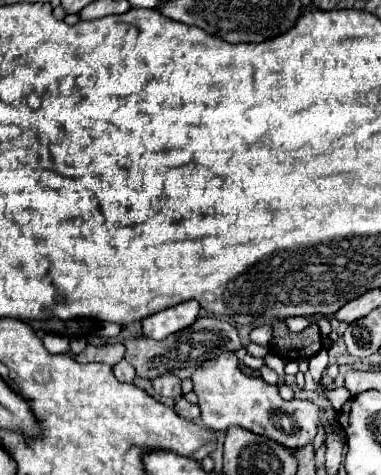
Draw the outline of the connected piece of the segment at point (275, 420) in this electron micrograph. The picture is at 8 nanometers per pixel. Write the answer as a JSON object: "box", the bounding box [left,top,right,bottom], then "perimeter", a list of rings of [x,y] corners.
{"box":[192,352,336,450],"perimeter":[[[222,352],[214,360],[206,360],[196,372],[192,374],[194,392],[198,394],[200,418],[202,424],[210,430],[228,430],[228,426],[242,426],[254,434],[262,434],[266,438],[278,440],[288,448],[298,450],[300,446],[308,444],[316,436],[316,428],[324,422],[330,422],[336,414],[334,410],[320,412],[318,406],[306,400],[282,400],[278,394],[278,386],[266,384],[264,380],[248,378],[240,370],[240,362],[234,352]]]}

